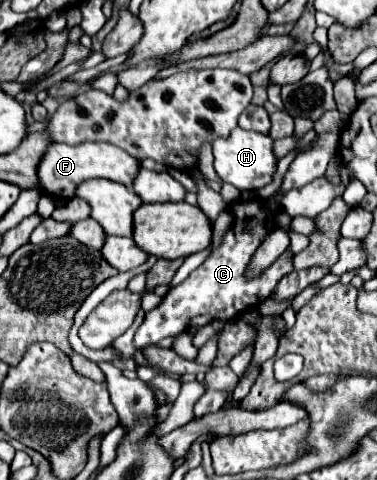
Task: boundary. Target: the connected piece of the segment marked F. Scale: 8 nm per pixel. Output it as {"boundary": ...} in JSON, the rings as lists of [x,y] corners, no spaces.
{"boundary":[[[84,142],[80,146],[68,144],[52,144],[48,154],[44,154],[44,162],[40,162],[40,184],[50,196],[58,200],[70,200],[76,196],[76,188],[90,178],[108,178],[132,188],[136,176],[140,172],[140,160],[120,150],[118,146],[104,142]]]}

